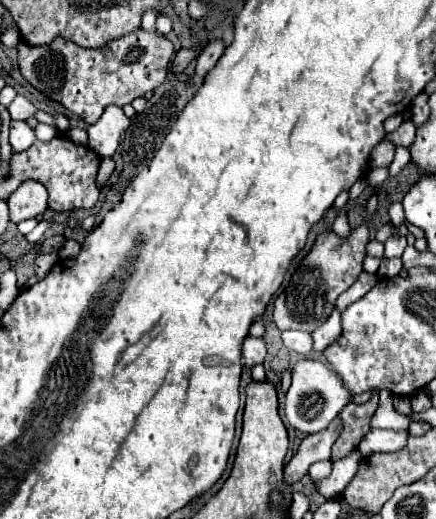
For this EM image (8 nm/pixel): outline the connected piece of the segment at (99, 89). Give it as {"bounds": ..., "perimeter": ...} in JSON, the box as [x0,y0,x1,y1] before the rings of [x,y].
{"bounds":[18,29,172,125],"perimeter":[[[144,29],[114,39],[102,49],[84,49],[72,41],[62,41],[60,37],[46,47],[32,47],[24,41],[18,45],[18,65],[24,79],[90,125],[100,119],[110,103],[122,107],[158,87],[166,79],[172,57],[172,43],[164,35],[148,33]]]}

